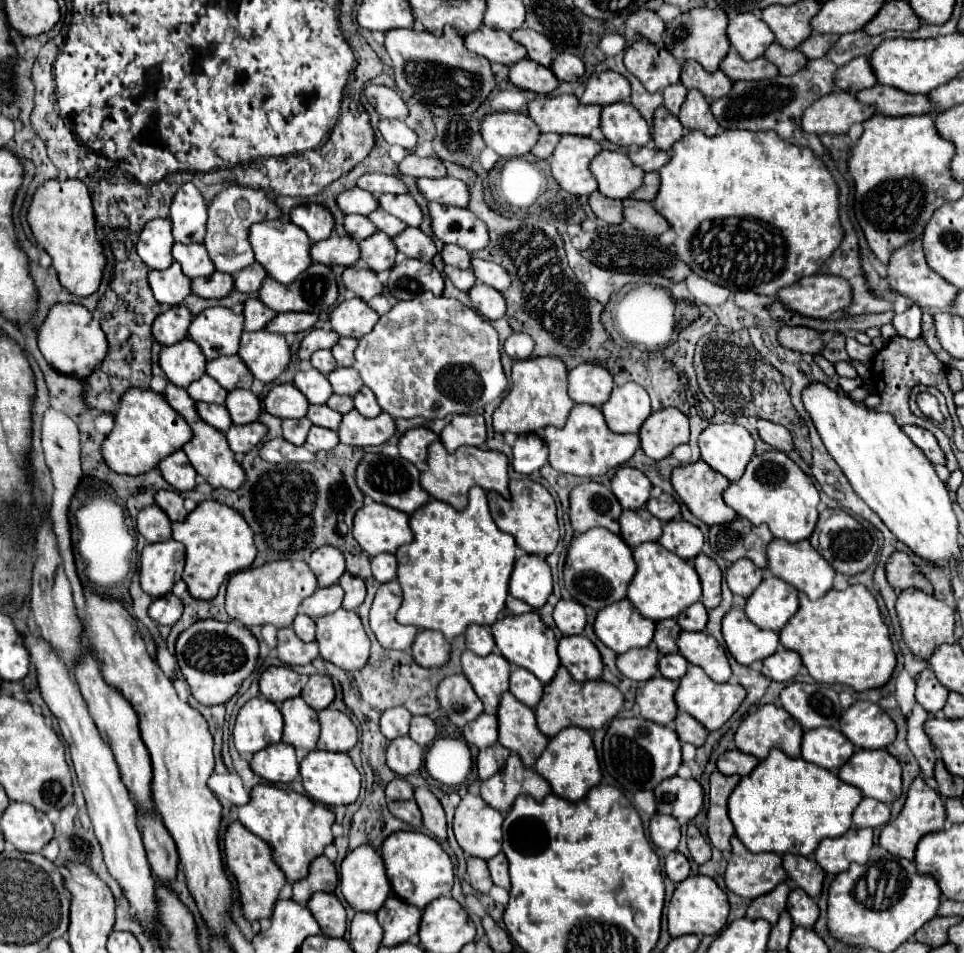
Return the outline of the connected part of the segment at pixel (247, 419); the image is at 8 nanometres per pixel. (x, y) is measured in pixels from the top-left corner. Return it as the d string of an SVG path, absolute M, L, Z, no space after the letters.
M230 390L224 406L234 424L250 424L260 416L260 400L252 390Z

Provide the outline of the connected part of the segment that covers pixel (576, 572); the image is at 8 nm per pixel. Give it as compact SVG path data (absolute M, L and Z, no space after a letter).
M592 528L584 534L576 534L568 546L568 556L564 564L564 586L570 596L582 606L600 610L612 602L626 596L626 588L636 572L636 562L632 550L622 542L618 534L604 528Z

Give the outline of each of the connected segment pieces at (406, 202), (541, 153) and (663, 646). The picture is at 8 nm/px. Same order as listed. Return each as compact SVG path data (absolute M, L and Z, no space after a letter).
M380 194L378 206L408 226L420 226L422 212L408 194Z
M540 134L538 142L530 150L538 160L548 160L552 156L552 150L556 148L556 142L560 140L558 134Z
M664 620L664 622L658 622L656 624L656 634L654 634L654 644L658 648L658 652L664 656L664 654L672 654L672 652L678 652L678 646L676 646L676 638L680 636L682 628L678 626L676 620Z

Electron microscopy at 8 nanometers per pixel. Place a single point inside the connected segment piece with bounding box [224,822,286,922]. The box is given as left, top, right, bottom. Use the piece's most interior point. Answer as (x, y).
(260, 880)

